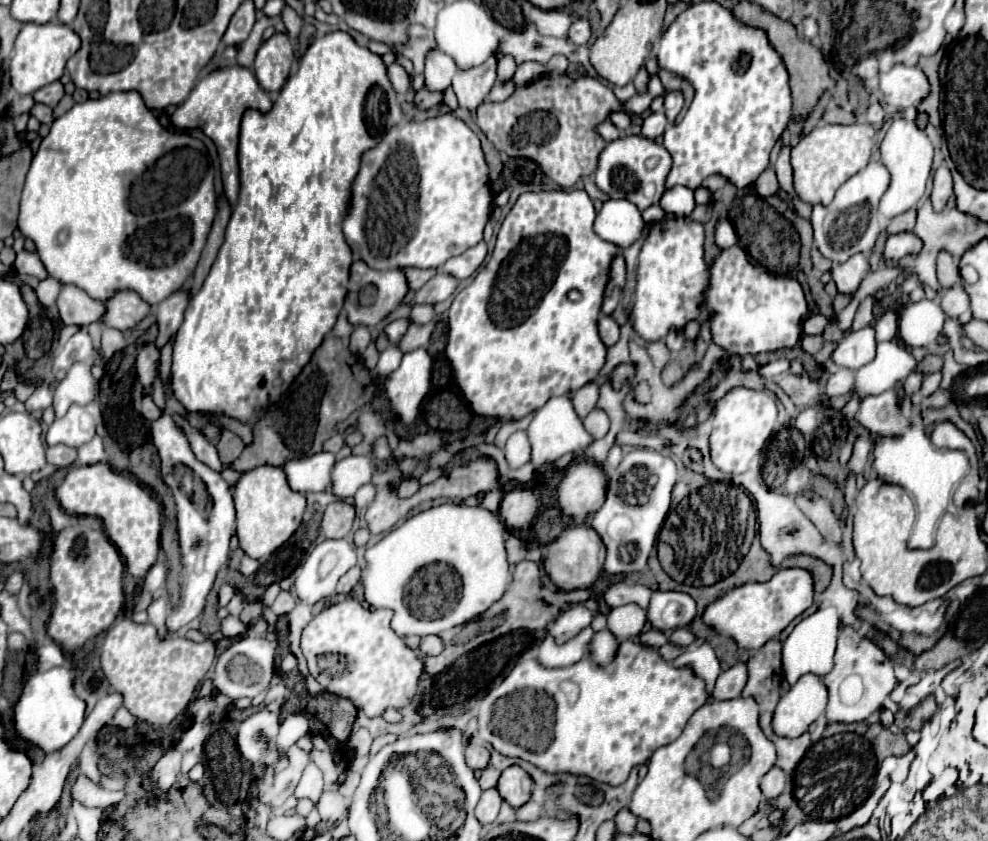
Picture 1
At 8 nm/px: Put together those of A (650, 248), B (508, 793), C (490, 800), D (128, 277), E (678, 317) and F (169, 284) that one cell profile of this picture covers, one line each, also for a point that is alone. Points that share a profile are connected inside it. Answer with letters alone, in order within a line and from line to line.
A E
B
C
D F

